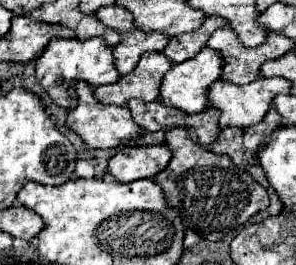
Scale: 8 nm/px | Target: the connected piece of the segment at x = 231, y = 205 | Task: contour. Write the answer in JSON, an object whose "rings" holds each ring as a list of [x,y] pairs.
{"rings":[[[184,127],[168,131],[166,145],[174,157],[168,167],[156,175],[156,181],[164,185],[162,189],[168,205],[172,205],[184,225],[196,231],[202,239],[220,241],[228,231],[242,227],[252,215],[268,207],[266,189],[258,185],[250,173],[234,165],[228,155],[218,155],[198,145]]]}

